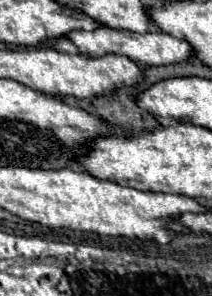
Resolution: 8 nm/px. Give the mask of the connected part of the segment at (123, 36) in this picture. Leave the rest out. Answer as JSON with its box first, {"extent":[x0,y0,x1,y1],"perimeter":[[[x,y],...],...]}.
{"extent":[64,27,194,65],"perimeter":[[[96,27],[94,31],[70,31],[64,35],[66,41],[78,47],[80,53],[98,57],[106,53],[114,55],[126,55],[128,59],[136,61],[138,65],[168,65],[168,63],[180,63],[186,61],[188,55],[194,55],[190,51],[190,45],[184,39],[174,39],[172,35],[166,35],[162,31],[148,31],[148,33],[132,33],[132,31],[120,31],[110,27]]]}

